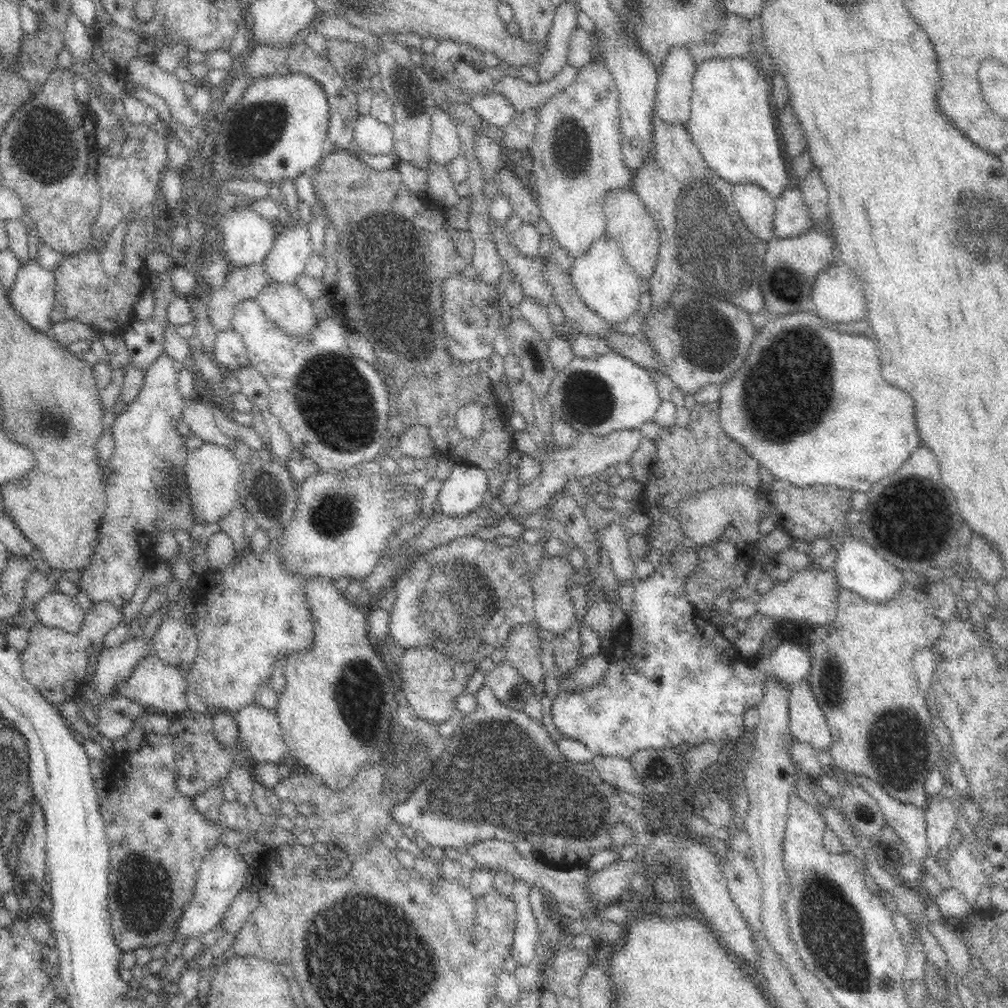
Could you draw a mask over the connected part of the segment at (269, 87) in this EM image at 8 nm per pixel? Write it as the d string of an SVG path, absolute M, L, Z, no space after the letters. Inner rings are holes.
M277 71L272 75L260 77L242 100L230 110L228 118L222 122L216 137L216 158L214 158L214 180L221 184L233 174L243 179L255 179L259 182L275 181L295 177L302 172L311 172L322 164L328 149L328 128L330 126L330 103L324 87L318 79L304 72Z

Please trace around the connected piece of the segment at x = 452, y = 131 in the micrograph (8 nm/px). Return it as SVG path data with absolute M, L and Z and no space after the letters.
M440 107L433 110L428 139L429 156L446 166L453 158L462 154L461 142L456 130L456 119Z

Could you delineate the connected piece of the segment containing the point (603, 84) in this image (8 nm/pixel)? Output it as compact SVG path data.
M593 57L591 62L579 70L576 80L566 90L550 97L542 106L534 140L526 153L532 162L529 182L540 212L550 226L553 240L569 258L578 260L586 256L592 244L604 236L606 221L603 204L606 194L633 186L634 172L626 165L621 147L618 87L609 69L601 63L600 57Z

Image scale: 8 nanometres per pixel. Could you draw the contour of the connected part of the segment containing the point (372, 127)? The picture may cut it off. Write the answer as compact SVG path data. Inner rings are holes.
M370 113L358 118L348 150L360 149L370 155L392 155L393 128L386 126Z

